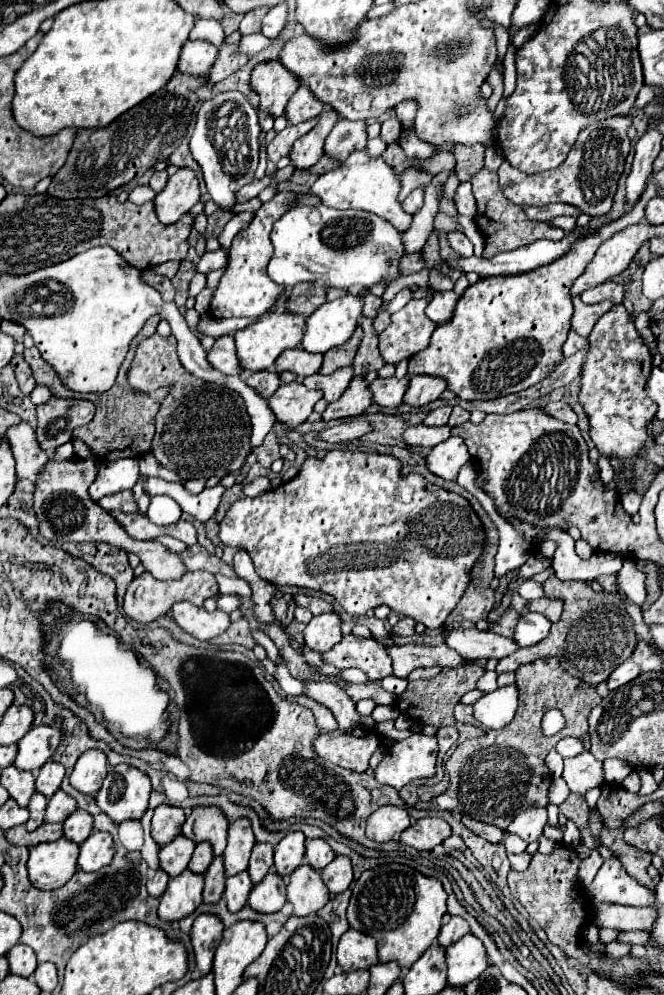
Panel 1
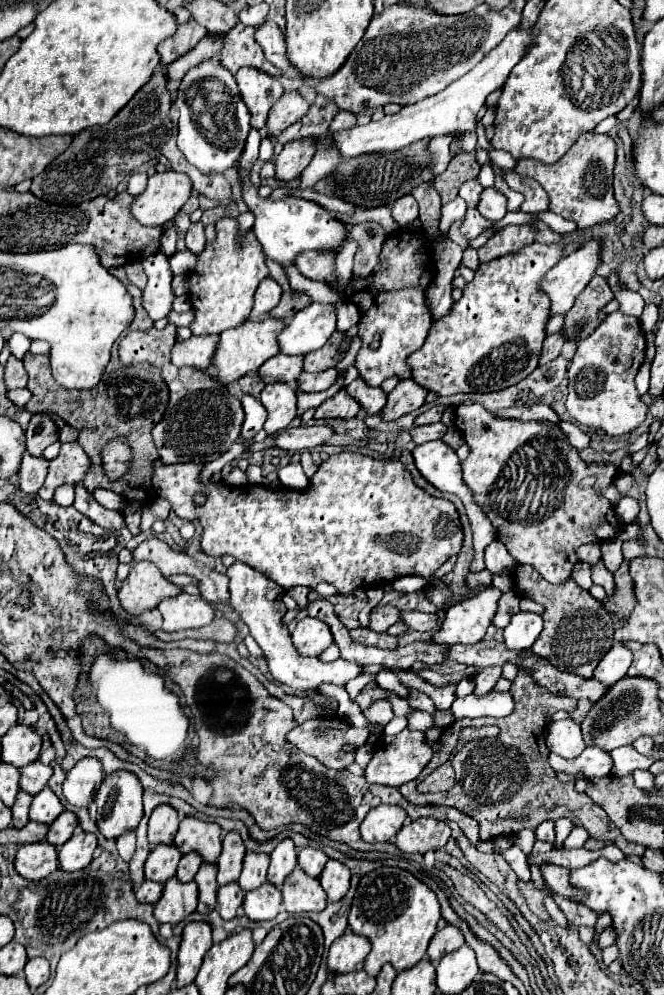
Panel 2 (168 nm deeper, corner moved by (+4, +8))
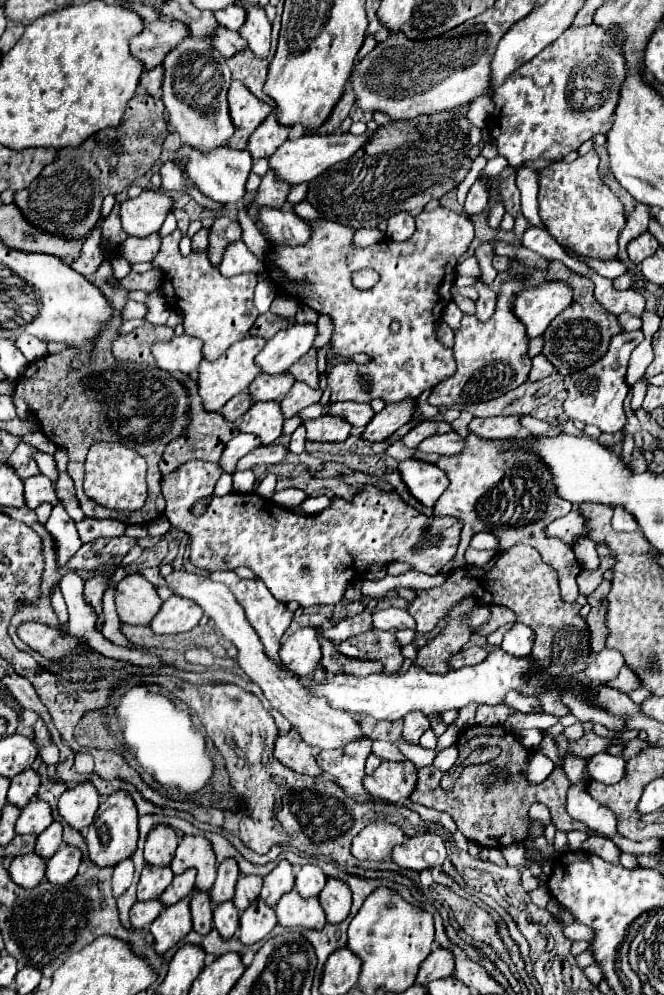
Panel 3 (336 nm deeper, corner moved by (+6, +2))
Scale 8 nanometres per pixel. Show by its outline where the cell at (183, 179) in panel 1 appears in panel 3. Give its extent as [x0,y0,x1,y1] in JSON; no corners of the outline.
[121,189,171,237]

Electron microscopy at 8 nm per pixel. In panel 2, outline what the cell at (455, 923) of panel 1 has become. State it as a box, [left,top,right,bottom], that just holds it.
[427,923,465,963]

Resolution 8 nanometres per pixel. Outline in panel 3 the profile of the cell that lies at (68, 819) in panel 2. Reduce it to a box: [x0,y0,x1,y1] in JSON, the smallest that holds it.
[35,821,63,859]

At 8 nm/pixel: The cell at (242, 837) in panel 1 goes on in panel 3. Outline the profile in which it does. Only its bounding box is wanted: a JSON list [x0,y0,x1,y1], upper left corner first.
[211,859,239,905]

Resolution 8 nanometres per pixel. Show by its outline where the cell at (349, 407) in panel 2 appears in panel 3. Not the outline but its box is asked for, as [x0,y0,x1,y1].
[305,415,351,443]

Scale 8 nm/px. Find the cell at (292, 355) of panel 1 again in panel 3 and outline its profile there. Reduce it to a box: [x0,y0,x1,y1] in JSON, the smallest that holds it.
[249,373,295,403]

